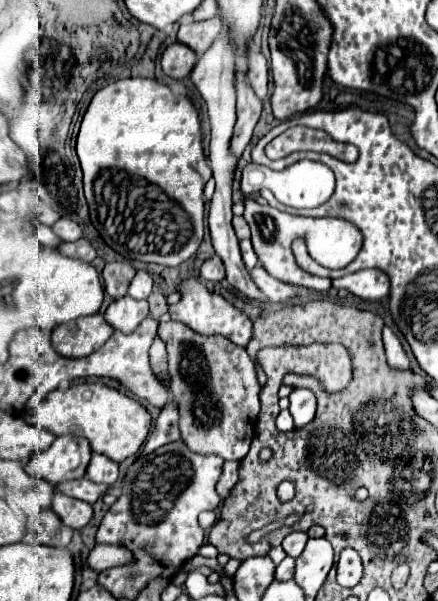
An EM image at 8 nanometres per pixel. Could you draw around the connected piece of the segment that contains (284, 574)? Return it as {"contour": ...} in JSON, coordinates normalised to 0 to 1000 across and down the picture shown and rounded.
{"contour":[[[653,925],[635,942],[630,942],[630,962],[635,965],[658,965],[671,958],[671,932]]]}

